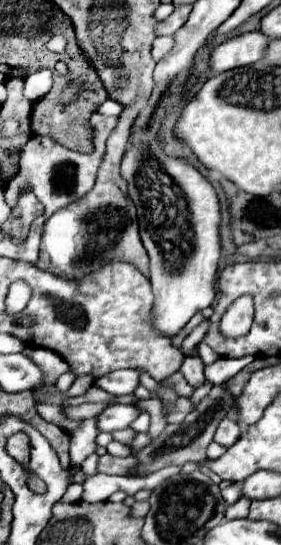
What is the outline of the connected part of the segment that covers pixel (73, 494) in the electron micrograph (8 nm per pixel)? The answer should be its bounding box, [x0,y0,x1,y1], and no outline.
[62,483,83,503]

